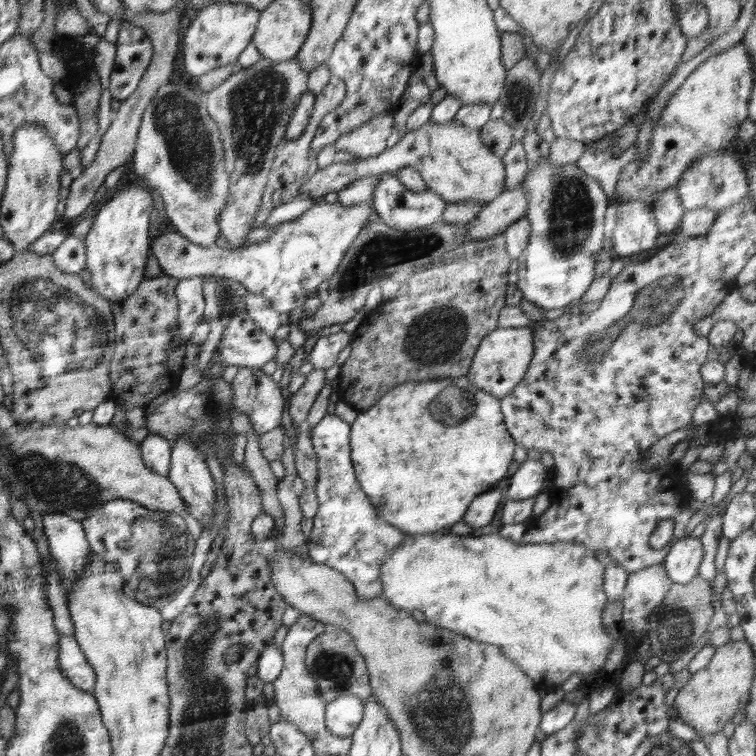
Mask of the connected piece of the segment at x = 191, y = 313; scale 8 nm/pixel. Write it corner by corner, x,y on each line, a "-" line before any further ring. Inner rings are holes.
204,278
180,279
176,286
176,299
179,303
178,320
180,334
190,338
205,310
202,284

